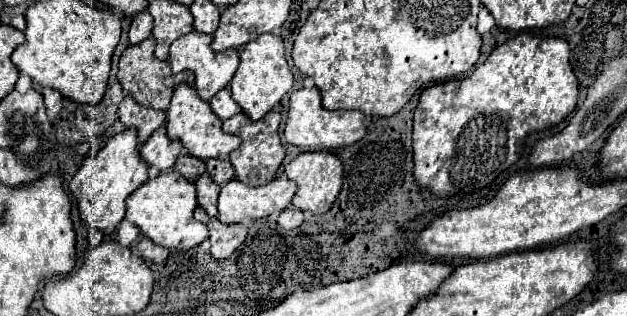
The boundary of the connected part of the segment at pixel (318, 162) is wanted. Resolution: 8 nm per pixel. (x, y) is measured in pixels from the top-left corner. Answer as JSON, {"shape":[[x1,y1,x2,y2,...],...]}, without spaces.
{"shape":[[330,151,300,153,284,167,284,173,288,179,296,181,296,185,298,185,296,195,292,199,292,205,302,211,312,211,318,215,326,213,342,189,342,161]]}

